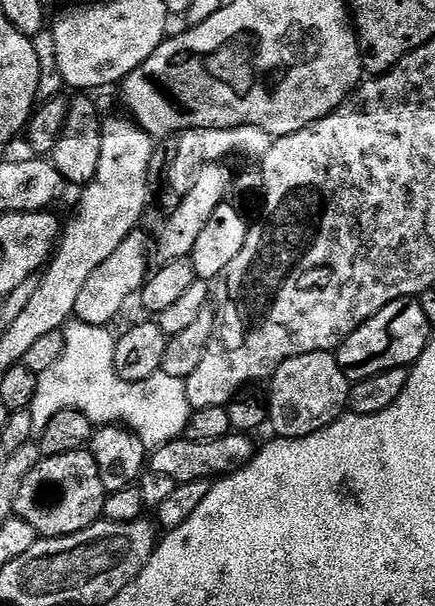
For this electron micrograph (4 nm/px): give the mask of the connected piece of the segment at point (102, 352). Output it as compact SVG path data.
M77 320L65 327L66 347L60 360L56 360L48 372L38 375L36 396L29 408L35 435L45 435L46 429L55 421L54 417L63 412L77 412L84 418L86 414L87 420L98 426L125 424L150 448L185 435L192 413L185 381L159 372L148 380L126 382L114 367L116 338L110 332Z

